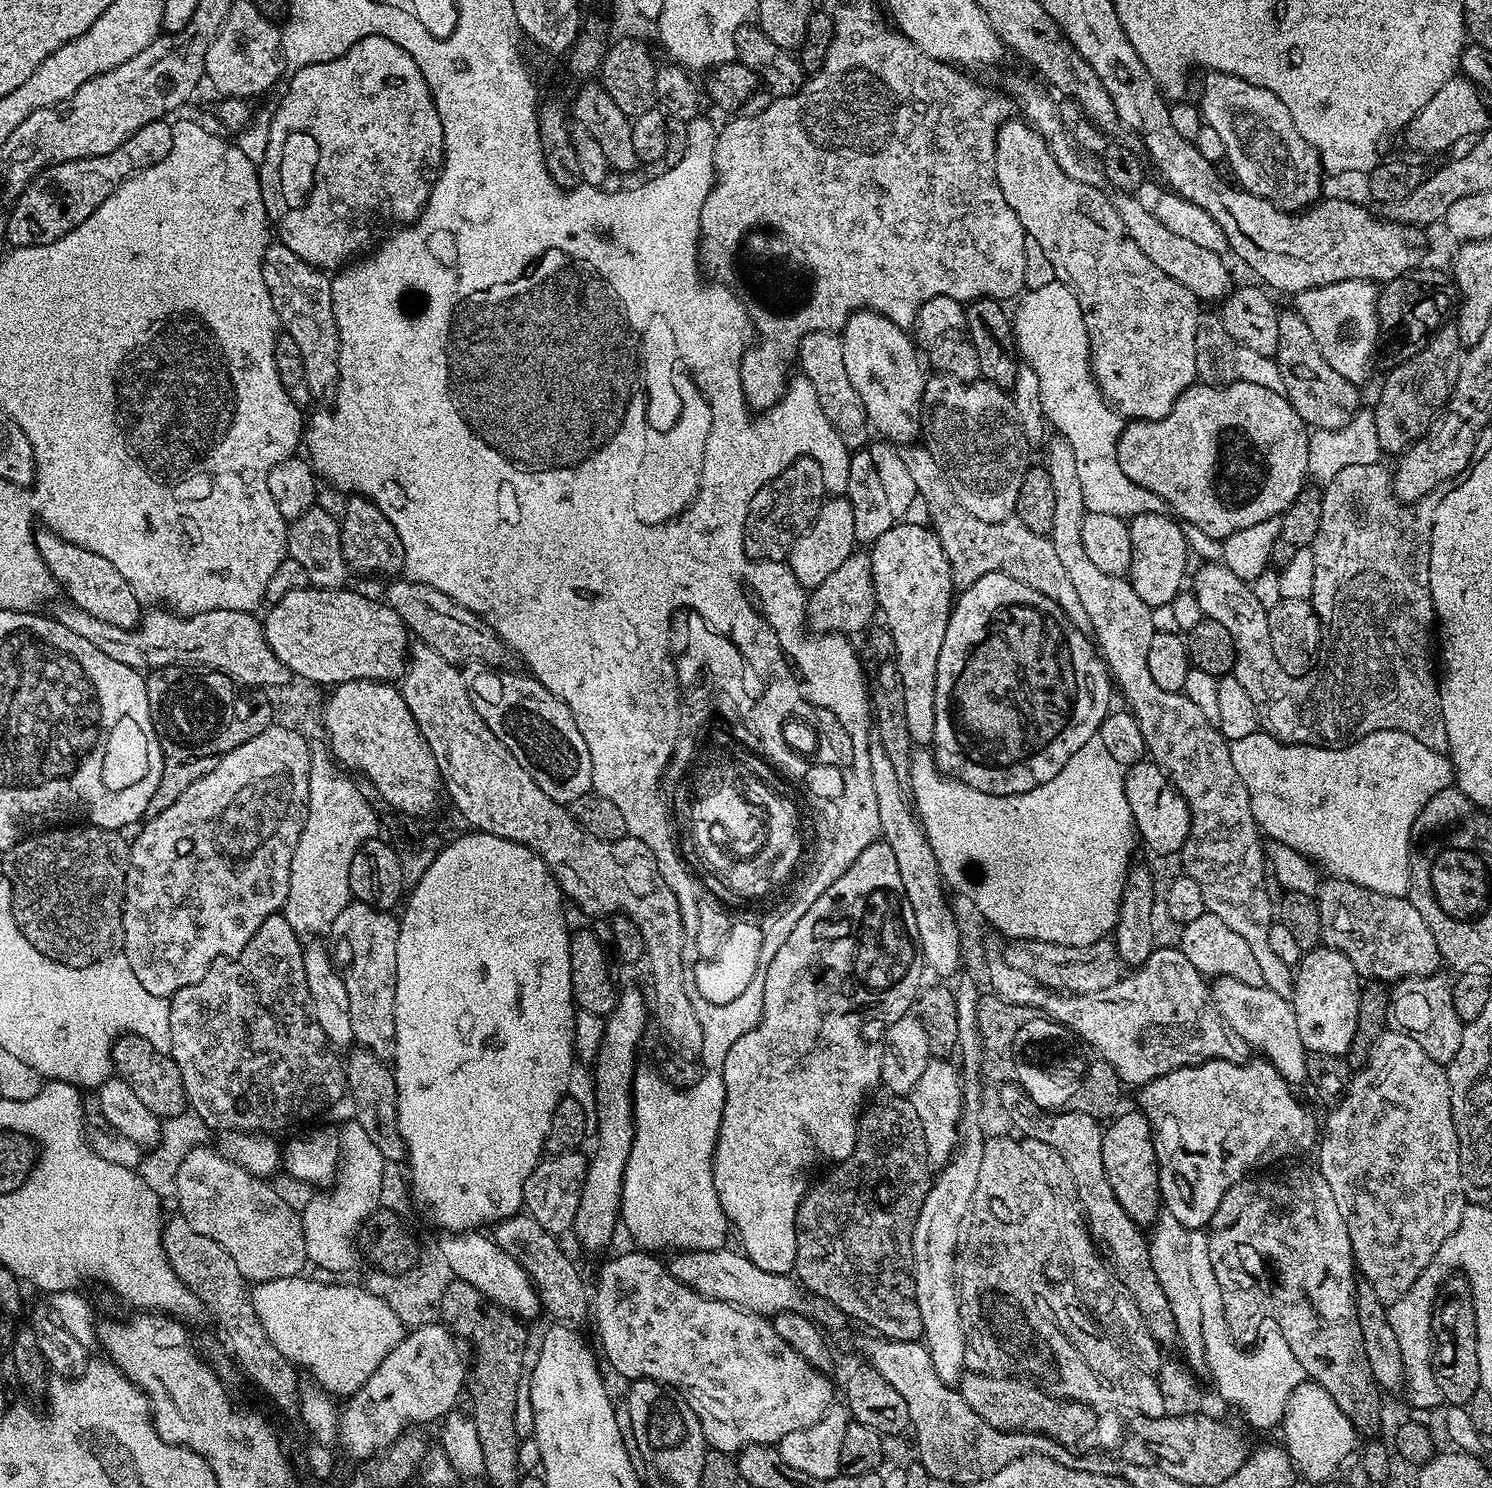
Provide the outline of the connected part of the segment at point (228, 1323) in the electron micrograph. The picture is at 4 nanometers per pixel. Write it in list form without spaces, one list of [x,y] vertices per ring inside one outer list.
[[[176,1214],[170,1221],[168,1219],[162,1228],[162,1239],[164,1242],[164,1253],[168,1259],[168,1265],[172,1267],[172,1273],[185,1284],[197,1298],[205,1309],[212,1311],[212,1316],[216,1319],[216,1332],[220,1335],[220,1340],[224,1343],[224,1348],[240,1363],[240,1368],[276,1403],[276,1408],[280,1412],[285,1412],[293,1418],[300,1414],[300,1389],[302,1380],[299,1380],[298,1370],[287,1358],[280,1353],[278,1346],[271,1344],[266,1338],[266,1330],[262,1330],[262,1324],[258,1322],[256,1311],[252,1305],[249,1281],[244,1279],[242,1274],[238,1274],[238,1266],[234,1266],[234,1258],[214,1242],[214,1238],[206,1238],[206,1234],[198,1234],[183,1216]]]

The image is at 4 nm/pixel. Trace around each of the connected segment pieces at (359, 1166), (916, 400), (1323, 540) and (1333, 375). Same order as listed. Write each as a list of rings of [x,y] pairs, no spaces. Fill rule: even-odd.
[[[348,1118],[336,1132],[339,1156],[336,1159],[336,1174],[325,1196],[316,1196],[302,1208],[303,1238],[309,1263],[335,1274],[353,1271],[358,1260],[358,1250],[352,1246],[360,1223],[367,1221],[377,1208],[381,1207],[380,1191],[384,1188],[386,1162],[378,1146],[370,1142],[366,1130],[355,1118]]]
[[[861,310],[855,312],[844,329],[842,330],[842,335],[840,336],[840,341],[842,342],[842,363],[846,366],[846,375],[850,377],[850,382],[854,386],[854,391],[858,393],[858,398],[862,398],[862,406],[866,410],[868,415],[868,423],[873,429],[876,428],[881,432],[879,434],[885,441],[893,446],[903,446],[906,444],[913,443],[921,435],[920,430],[920,399],[924,393],[924,381],[926,379],[926,372],[920,369],[920,360],[916,357],[916,352],[918,353],[917,345],[914,343],[913,337],[909,335],[905,329],[898,327],[894,322],[890,322],[890,318],[886,318],[882,314],[871,310]]]
[[[1377,462],[1366,466],[1346,466],[1334,474],[1332,480],[1323,485],[1320,501],[1322,502],[1322,518],[1318,522],[1318,534],[1313,538],[1310,545],[1314,554],[1314,590],[1312,591],[1311,604],[1317,612],[1320,620],[1320,650],[1318,663],[1308,672],[1308,680],[1301,680],[1300,677],[1288,677],[1285,670],[1278,666],[1278,661],[1274,658],[1273,647],[1270,644],[1270,629],[1267,621],[1268,609],[1254,598],[1252,585],[1247,580],[1237,578],[1235,574],[1230,574],[1230,570],[1225,568],[1223,563],[1204,564],[1196,572],[1192,584],[1190,580],[1190,591],[1198,598],[1198,606],[1202,606],[1205,617],[1210,620],[1222,622],[1226,630],[1234,638],[1236,647],[1236,657],[1231,675],[1236,676],[1236,684],[1245,692],[1247,699],[1256,708],[1260,716],[1260,728],[1275,740],[1282,740],[1286,744],[1314,744],[1317,746],[1343,746],[1353,744],[1356,740],[1366,738],[1366,734],[1374,734],[1379,728],[1393,728],[1402,730],[1418,742],[1423,742],[1430,746],[1430,750],[1438,750],[1447,753],[1448,739],[1446,738],[1446,726],[1442,718],[1442,706],[1440,705],[1441,685],[1438,683],[1438,672],[1432,669],[1432,640],[1434,644],[1434,621],[1436,611],[1432,605],[1432,595],[1430,594],[1430,538],[1432,537],[1432,512],[1429,509],[1413,506],[1411,504],[1401,504],[1392,493],[1391,487],[1384,486],[1380,492],[1380,475],[1383,474],[1383,463]],[[1328,684],[1336,684],[1336,696],[1332,696],[1332,704],[1328,704],[1328,696],[1324,696],[1324,688]]]
[[[1295,310],[1281,311],[1277,322],[1278,342],[1274,359],[1280,367],[1283,395],[1292,403],[1292,412],[1301,416],[1305,424],[1313,429],[1338,430],[1346,426],[1346,422],[1350,422],[1352,415],[1361,407],[1361,389],[1342,378],[1342,374],[1338,374],[1338,370],[1333,370],[1330,362],[1322,358],[1318,346],[1312,341],[1310,326],[1302,322]]]

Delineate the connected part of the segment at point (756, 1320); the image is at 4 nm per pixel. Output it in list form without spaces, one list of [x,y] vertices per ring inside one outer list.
[[[643,1250],[631,1251],[624,1252],[621,1256],[616,1256],[613,1260],[608,1260],[601,1266],[600,1277],[596,1280],[596,1288],[594,1284],[594,1291],[590,1296],[590,1316],[593,1321],[596,1319],[596,1332],[600,1335],[601,1349],[599,1348],[599,1351],[602,1356],[602,1351],[604,1351],[609,1366],[618,1375],[625,1376],[625,1381],[628,1382],[653,1380],[659,1384],[665,1384],[667,1388],[675,1388],[682,1399],[690,1406],[690,1410],[694,1410],[694,1414],[702,1426],[702,1434],[707,1447],[725,1454],[739,1453],[741,1448],[751,1444],[779,1445],[780,1440],[786,1438],[786,1434],[790,1434],[794,1430],[802,1430],[806,1426],[814,1426],[814,1422],[818,1422],[818,1418],[822,1418],[824,1411],[834,1402],[831,1382],[824,1377],[827,1375],[821,1369],[814,1367],[810,1362],[806,1362],[806,1358],[802,1358],[794,1350],[790,1350],[790,1346],[786,1346],[786,1342],[782,1342],[782,1338],[778,1338],[771,1319],[757,1316],[754,1312],[745,1312],[743,1308],[736,1308],[734,1305],[721,1300],[706,1298],[702,1294],[690,1290],[682,1282],[678,1282],[678,1278],[669,1274],[663,1263],[659,1264],[656,1261],[657,1257],[653,1253]]]

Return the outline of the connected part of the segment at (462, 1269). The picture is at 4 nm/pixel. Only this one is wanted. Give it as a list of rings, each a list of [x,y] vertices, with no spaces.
[[[480,1230],[471,1232],[453,1232],[439,1237],[439,1244],[444,1256],[447,1256],[455,1279],[470,1282],[474,1290],[482,1290],[490,1302],[502,1306],[525,1322],[531,1322],[536,1315],[541,1315],[540,1293],[532,1285],[532,1279],[526,1270],[510,1254],[500,1249],[493,1239],[484,1237]]]

